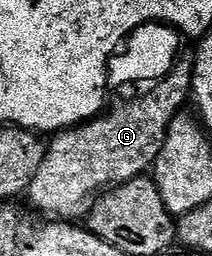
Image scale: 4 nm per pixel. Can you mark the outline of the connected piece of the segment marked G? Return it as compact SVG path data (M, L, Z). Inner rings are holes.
M181 57L170 73L149 89L153 90L148 98L111 107L99 118L59 131L47 143L42 168L28 185L26 198L32 201L31 209L52 220L80 220L101 192L147 175L162 152L168 125L183 111L184 101L189 101L193 65L191 57Z

